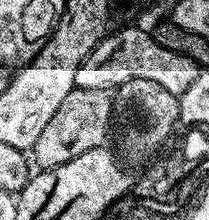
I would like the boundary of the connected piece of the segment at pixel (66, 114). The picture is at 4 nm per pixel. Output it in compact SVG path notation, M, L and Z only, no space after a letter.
M72 88L70 94L66 94L62 106L58 106L54 118L46 122L38 142L34 142L30 150L31 159L40 170L62 166L78 158L78 154L86 154L86 150L105 147L109 143L108 131L111 130L112 124L114 128L114 96L109 89Z

